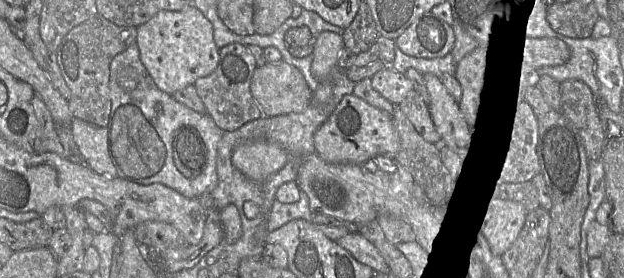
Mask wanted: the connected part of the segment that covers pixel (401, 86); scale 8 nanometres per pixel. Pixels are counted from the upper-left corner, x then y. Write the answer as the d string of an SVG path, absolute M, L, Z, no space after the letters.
M386 66L371 77L372 87L383 97L397 106L413 90L412 82L404 73Z

